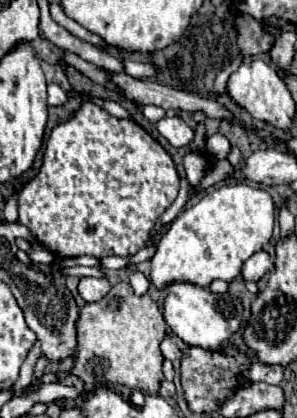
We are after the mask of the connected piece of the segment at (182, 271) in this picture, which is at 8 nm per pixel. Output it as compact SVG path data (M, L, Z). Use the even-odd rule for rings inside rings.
M228 183L214 187L200 201L196 201L184 213L180 213L170 225L168 233L160 239L156 253L150 259L150 283L158 289L166 289L176 281L184 281L200 287L208 287L214 279L222 279L230 283L234 277L240 275L244 261L252 253L268 245L272 237L272 229L274 229L274 201L268 191L254 189L246 183Z

